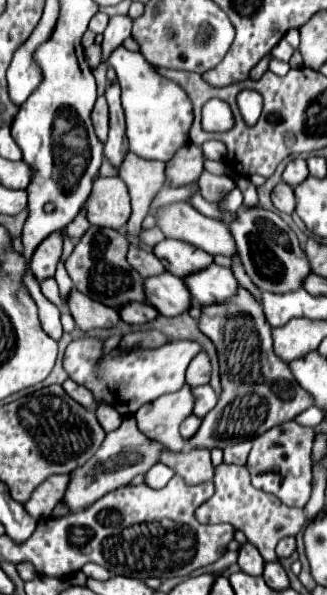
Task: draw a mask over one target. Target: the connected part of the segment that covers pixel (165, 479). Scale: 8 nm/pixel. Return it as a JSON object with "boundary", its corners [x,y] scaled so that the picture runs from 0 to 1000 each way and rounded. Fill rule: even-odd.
{"boundary":[[[480,778],[480,782],[468,782],[468,785],[443,795],[443,815],[456,815],[462,822],[492,822],[492,818],[505,818],[505,815],[517,812],[517,805],[523,805],[529,798],[535,798],[535,795],[529,795],[523,785],[511,785],[511,782],[498,782],[498,778]]]}

